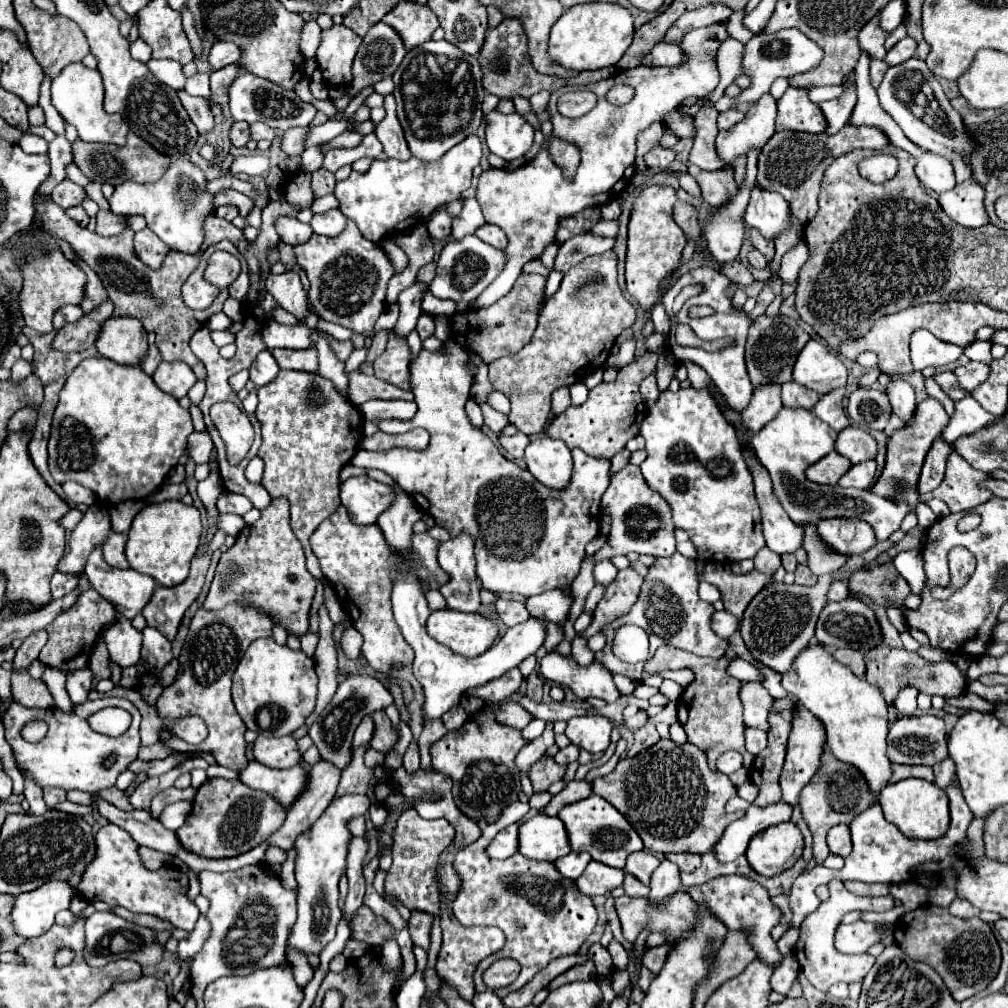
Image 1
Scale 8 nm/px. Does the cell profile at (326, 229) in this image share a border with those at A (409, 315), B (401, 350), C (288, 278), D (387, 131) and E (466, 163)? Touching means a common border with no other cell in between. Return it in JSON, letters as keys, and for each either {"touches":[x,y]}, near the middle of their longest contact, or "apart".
{"A":"apart","B":"apart","C":"apart","D":"apart","E":{"touches":[343,213]}}

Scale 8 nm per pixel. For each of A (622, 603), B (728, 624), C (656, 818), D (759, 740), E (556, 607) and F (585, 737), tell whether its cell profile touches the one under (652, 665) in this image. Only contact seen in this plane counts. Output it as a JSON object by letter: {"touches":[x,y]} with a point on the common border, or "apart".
{"A":"apart","B":"apart","C":{"touches":[705,754]},"D":{"touches":[744,744]},"E":"apart","F":"apart"}

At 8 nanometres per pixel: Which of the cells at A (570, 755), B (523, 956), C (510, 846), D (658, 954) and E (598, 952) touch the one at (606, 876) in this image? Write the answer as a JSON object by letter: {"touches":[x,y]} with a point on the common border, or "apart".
{"A":"apart","B":{"touches":[581,890]},"C":"apart","D":"apart","E":"apart"}

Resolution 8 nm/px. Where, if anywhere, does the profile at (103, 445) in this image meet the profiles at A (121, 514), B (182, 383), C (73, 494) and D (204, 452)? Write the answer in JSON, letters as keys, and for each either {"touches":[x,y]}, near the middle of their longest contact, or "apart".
{"A":{"touches":[126,500]},"B":{"touches":[163,390]},"C":{"touches":[85,486]},"D":{"touches":[187,438]}}

